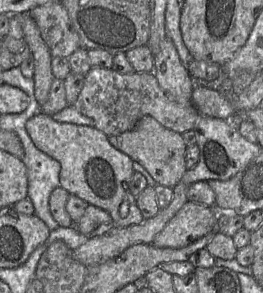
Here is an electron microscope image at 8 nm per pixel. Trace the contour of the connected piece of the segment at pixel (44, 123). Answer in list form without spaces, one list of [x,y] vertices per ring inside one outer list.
[[[40,111],[27,120],[25,128],[37,149],[60,163],[60,187],[89,205],[107,211],[114,227],[128,227],[144,221],[129,190],[129,182],[135,172],[134,161],[114,148],[102,131],[94,126],[58,122]]]

